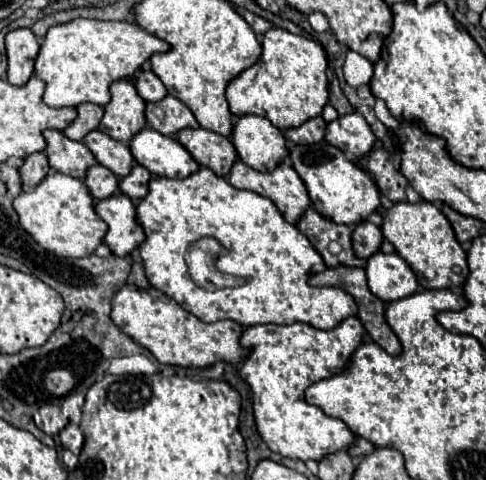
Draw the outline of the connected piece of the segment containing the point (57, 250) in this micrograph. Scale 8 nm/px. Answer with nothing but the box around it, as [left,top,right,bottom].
[13,172,107,258]

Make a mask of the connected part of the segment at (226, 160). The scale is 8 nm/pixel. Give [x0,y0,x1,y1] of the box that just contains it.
[177,128,237,178]

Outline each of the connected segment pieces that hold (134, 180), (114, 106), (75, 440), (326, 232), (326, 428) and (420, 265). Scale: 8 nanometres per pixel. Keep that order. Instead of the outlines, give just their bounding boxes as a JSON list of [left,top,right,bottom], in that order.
[[119,166,151,200],[99,80,145,144],[59,422,83,456],[295,206,365,268],[239,316,363,460],[381,202,467,290]]

